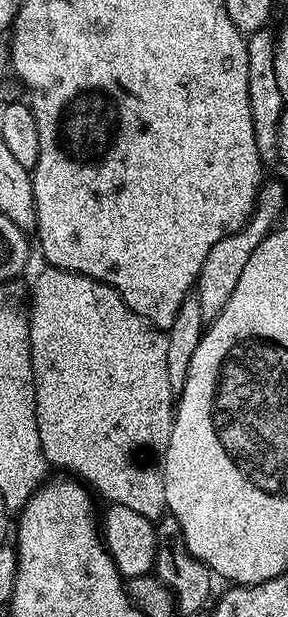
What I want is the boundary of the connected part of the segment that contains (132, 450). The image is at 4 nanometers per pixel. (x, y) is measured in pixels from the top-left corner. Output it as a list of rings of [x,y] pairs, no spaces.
[[[44,268],[36,278],[36,287],[32,290],[32,314],[27,315],[28,331],[30,332],[30,348],[32,349],[32,371],[36,381],[36,415],[38,416],[38,436],[42,440],[42,452],[49,467],[60,472],[71,472],[89,491],[101,494],[105,503],[122,508],[131,508],[153,520],[165,517],[166,484],[164,483],[164,453],[170,440],[172,420],[174,417],[174,391],[170,384],[170,376],[166,373],[166,344],[168,339],[165,331],[156,329],[151,322],[135,314],[118,296],[113,286],[88,278],[85,274],[75,274],[73,270],[57,270]]]

